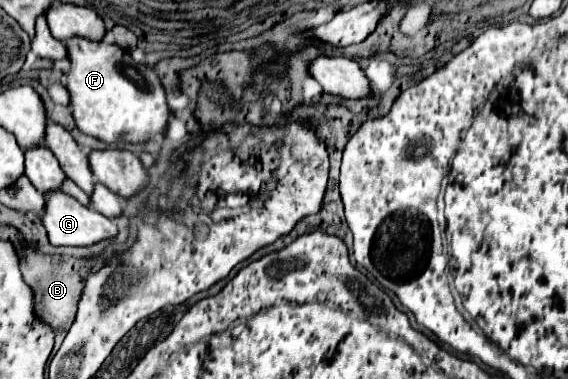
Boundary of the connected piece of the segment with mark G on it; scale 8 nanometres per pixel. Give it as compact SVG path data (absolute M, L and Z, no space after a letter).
M62 191L48 195L42 223L48 231L50 243L52 245L64 245L64 247L90 247L90 245L96 245L104 239L112 239L118 235L118 227L112 219L108 219L108 217L104 217L92 209L86 209L82 203L78 203L74 197L66 195Z

